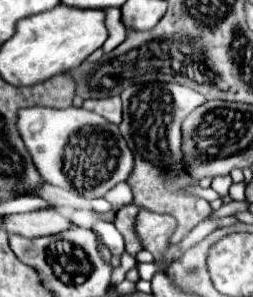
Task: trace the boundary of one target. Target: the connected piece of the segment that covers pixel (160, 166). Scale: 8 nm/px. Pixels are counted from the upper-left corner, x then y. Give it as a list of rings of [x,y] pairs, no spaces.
[[[143,83],[127,87],[121,93],[121,101],[123,101],[123,123],[119,125],[119,129],[135,155],[135,171],[127,181],[133,189],[135,201],[117,211],[115,227],[125,237],[127,253],[135,255],[137,251],[143,249],[141,241],[133,233],[133,221],[139,209],[151,209],[155,213],[171,213],[177,217],[179,225],[171,237],[171,243],[179,243],[199,221],[207,219],[213,213],[209,201],[181,194],[181,190],[193,183],[193,179],[181,165],[183,163],[181,123],[185,115],[189,115],[195,107],[199,107],[205,101],[205,97],[177,83]]]

